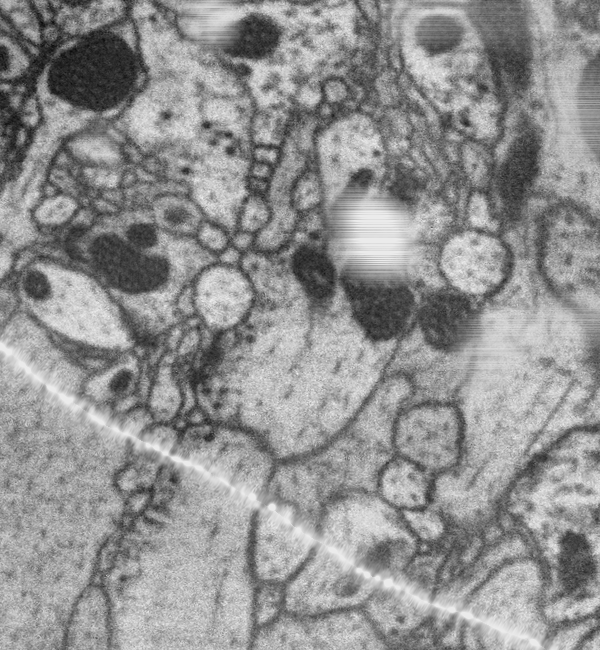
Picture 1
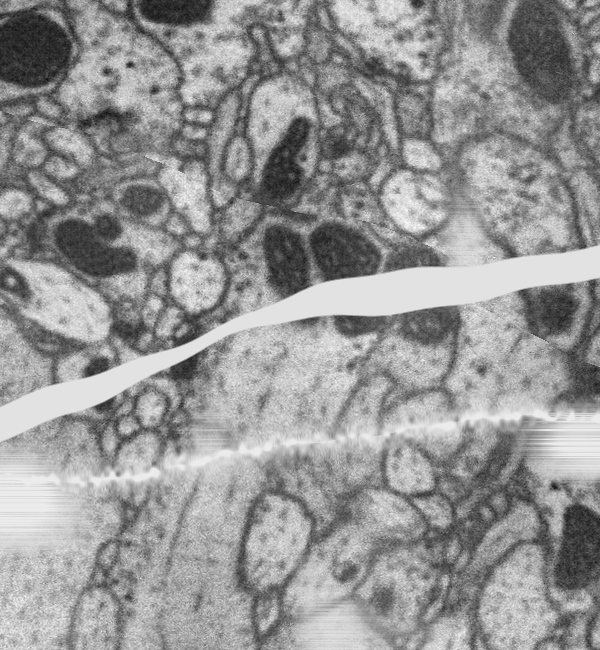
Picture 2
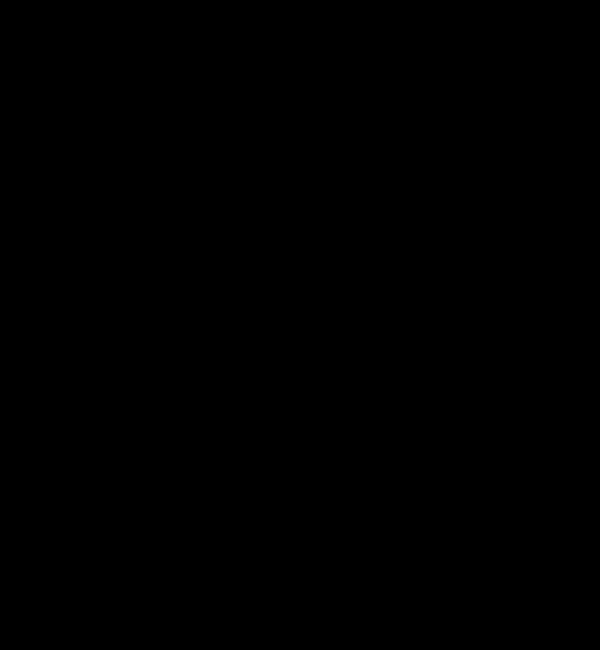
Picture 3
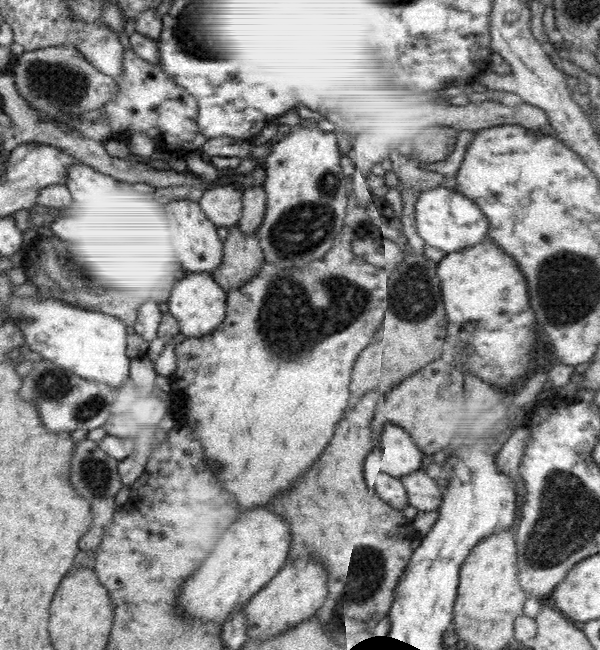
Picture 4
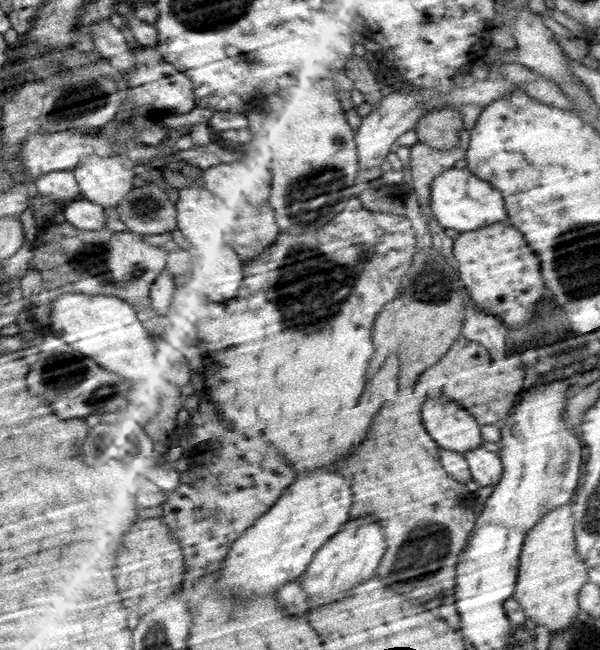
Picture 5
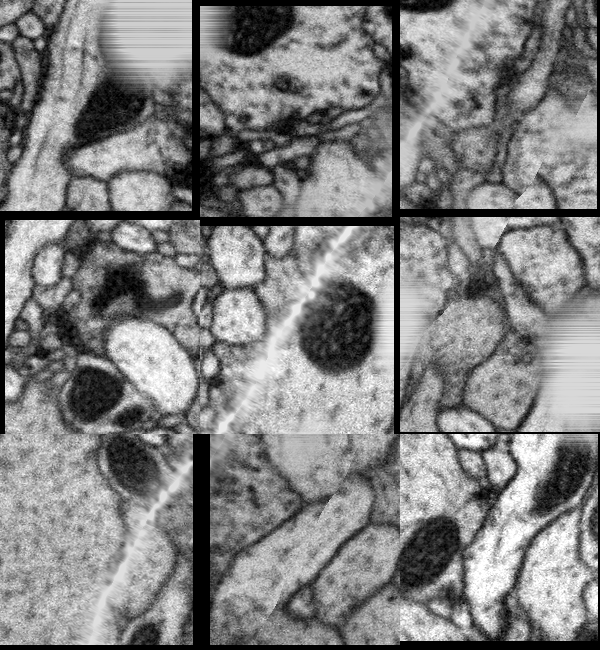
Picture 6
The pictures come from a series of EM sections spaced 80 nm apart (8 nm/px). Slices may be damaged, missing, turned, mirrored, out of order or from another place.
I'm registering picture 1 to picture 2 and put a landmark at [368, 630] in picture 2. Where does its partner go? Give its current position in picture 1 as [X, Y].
[365, 649]

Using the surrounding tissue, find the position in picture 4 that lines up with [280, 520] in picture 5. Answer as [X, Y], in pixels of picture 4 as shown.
[218, 567]

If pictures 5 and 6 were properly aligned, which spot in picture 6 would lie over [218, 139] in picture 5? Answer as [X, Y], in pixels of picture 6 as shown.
[247, 161]

